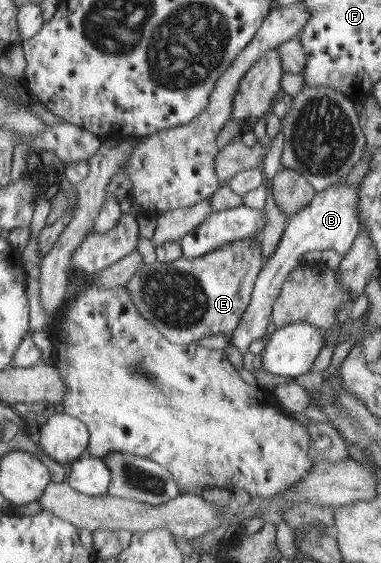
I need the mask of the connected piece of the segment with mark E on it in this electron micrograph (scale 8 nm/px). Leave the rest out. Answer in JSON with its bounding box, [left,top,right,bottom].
[127,232,263,345]

